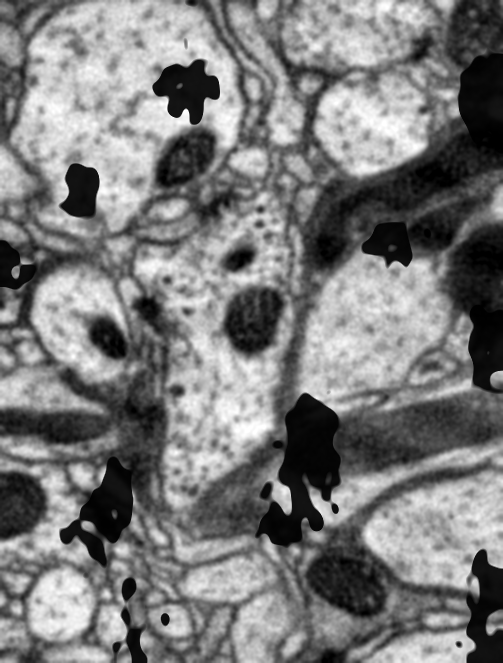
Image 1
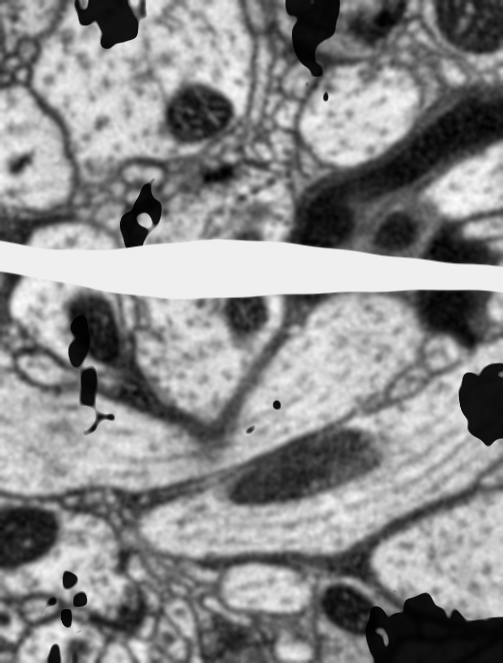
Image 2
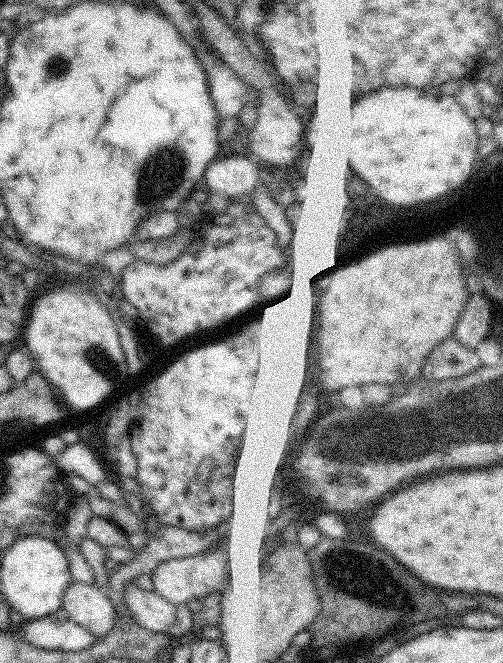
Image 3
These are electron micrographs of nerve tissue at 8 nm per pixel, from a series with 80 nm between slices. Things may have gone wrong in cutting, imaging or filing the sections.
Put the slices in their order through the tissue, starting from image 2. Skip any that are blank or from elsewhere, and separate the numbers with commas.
2, 1, 3

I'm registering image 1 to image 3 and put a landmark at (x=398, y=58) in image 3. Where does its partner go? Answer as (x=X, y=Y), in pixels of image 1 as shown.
(x=363, y=43)

